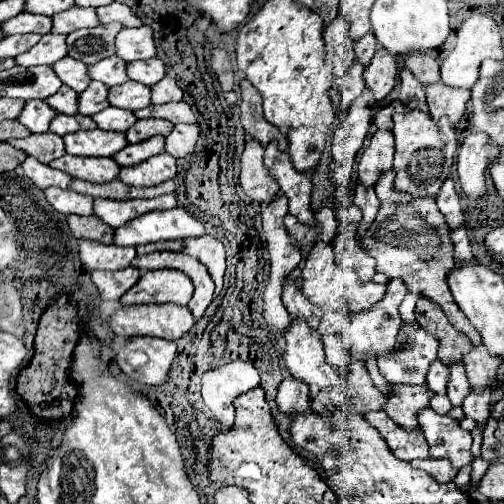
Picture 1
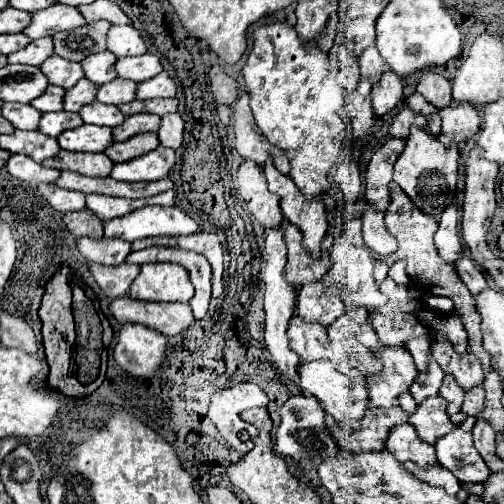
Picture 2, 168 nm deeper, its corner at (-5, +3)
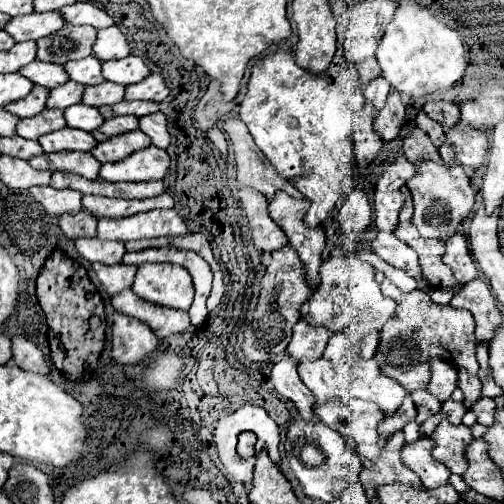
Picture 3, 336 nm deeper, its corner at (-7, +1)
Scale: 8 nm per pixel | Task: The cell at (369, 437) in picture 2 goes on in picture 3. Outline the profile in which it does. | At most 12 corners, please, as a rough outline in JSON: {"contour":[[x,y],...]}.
{"contour":[[404,431],[388,437],[370,467],[362,467],[360,483],[368,499],[384,483],[422,485],[400,461]]}

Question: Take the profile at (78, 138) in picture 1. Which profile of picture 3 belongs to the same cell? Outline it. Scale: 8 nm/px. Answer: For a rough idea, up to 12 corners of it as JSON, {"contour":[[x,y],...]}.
{"contour":[[80,129],[42,135],[46,153],[92,151],[98,141]]}

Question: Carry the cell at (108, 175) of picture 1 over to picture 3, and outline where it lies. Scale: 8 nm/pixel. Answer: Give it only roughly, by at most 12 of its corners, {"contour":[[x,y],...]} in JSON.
{"contour":[[44,153],[28,161],[34,169],[70,171],[96,179],[102,163],[92,153]]}

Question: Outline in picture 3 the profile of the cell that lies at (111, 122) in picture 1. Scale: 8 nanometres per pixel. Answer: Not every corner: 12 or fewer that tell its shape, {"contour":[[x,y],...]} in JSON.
{"contour":[[84,103],[64,111],[68,127],[96,131],[106,119]]}

